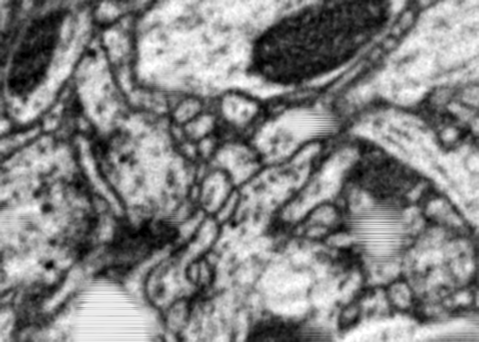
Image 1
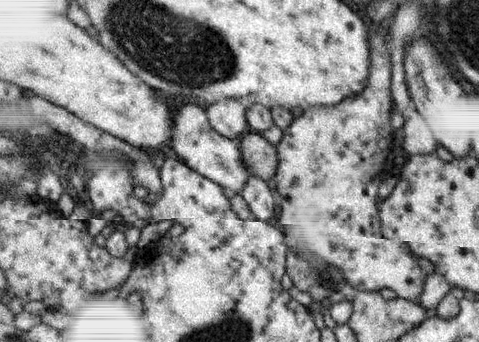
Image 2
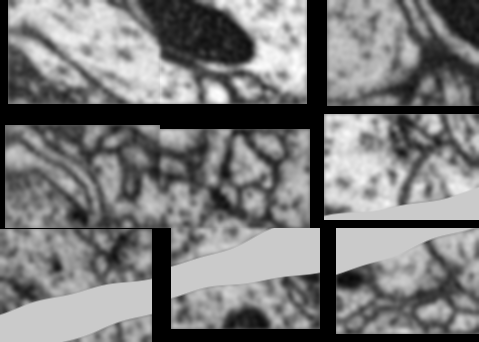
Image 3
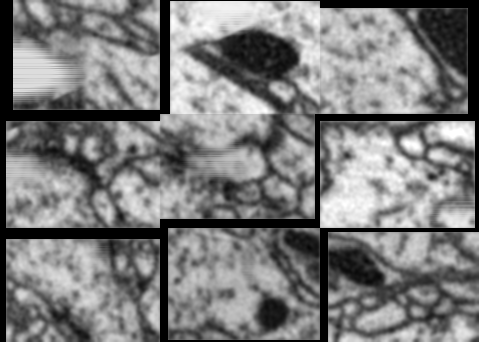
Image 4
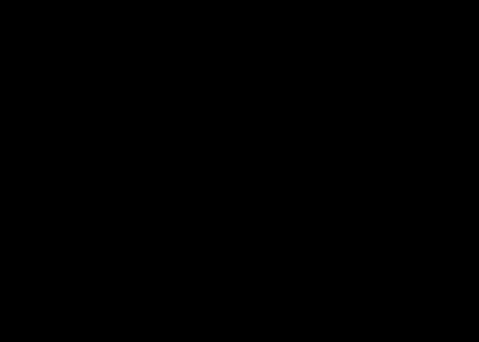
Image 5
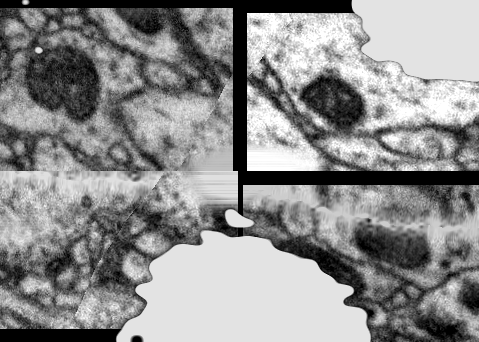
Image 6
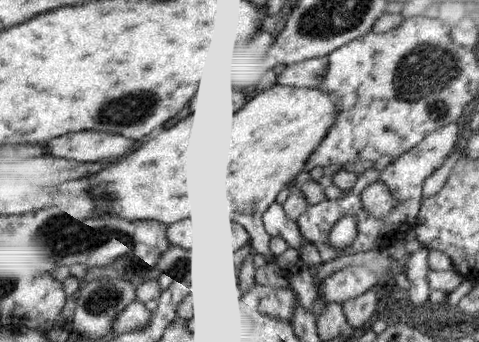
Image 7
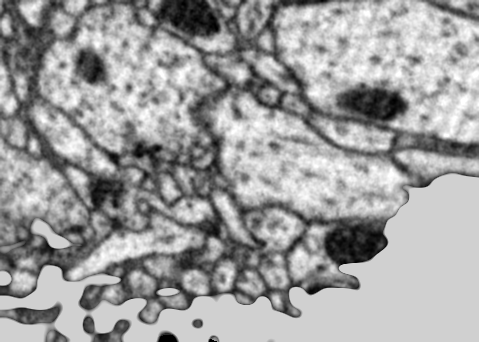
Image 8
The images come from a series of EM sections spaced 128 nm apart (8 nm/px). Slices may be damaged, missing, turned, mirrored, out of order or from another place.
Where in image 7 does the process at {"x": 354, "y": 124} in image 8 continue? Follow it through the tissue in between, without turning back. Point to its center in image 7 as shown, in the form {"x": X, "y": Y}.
{"x": 90, "y": 147}

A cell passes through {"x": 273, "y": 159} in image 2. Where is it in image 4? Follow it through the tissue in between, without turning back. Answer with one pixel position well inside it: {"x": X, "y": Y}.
{"x": 297, "y": 120}

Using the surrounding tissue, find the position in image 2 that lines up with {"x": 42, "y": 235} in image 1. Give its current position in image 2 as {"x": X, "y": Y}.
{"x": 425, "y": 235}

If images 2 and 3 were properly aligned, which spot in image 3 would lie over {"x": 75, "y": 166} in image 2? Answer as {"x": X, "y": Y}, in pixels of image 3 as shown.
{"x": 82, "y": 149}

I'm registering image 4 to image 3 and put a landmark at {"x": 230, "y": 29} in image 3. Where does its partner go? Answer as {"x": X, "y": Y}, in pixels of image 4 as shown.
{"x": 270, "y": 43}

